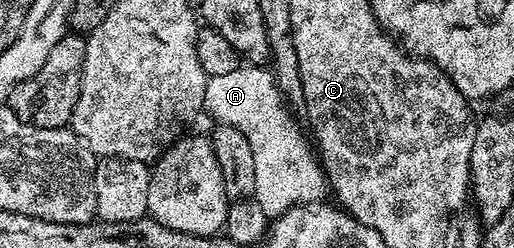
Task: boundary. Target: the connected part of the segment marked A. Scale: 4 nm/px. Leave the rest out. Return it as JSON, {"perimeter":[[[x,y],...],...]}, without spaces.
{"perimeter":[[[242,66],[231,74],[219,74],[205,81],[204,111],[218,116],[222,124],[237,127],[251,146],[255,162],[252,199],[263,206],[266,217],[276,218],[300,204],[316,204],[327,192],[324,171],[299,125],[293,121],[290,105],[265,66]]]}

